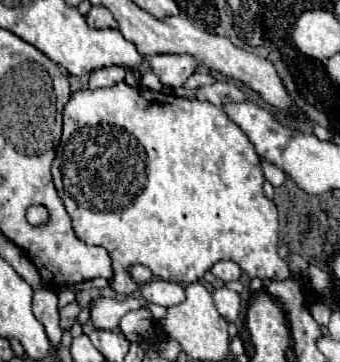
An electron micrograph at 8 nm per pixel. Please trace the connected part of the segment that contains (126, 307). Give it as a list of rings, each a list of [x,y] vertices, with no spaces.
[[[130,296],[124,302],[118,300],[110,300],[110,298],[98,298],[92,302],[92,322],[96,328],[102,330],[114,330],[120,322],[120,318],[130,312],[130,310],[138,310],[142,306],[146,306],[148,302],[142,296]]]

